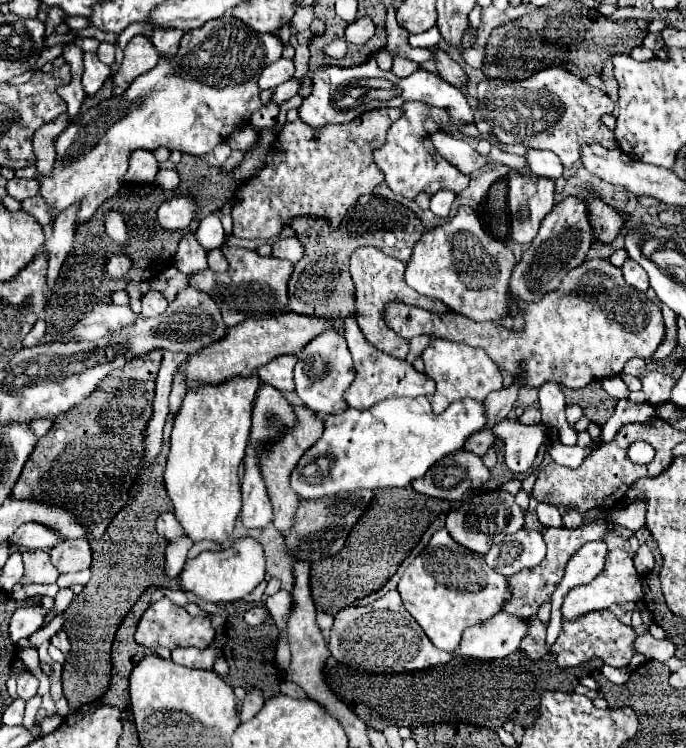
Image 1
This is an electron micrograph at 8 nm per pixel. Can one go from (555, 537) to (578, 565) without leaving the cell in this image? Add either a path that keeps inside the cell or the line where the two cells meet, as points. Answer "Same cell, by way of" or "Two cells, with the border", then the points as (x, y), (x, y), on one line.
Two cells, with the border (550, 601), (556, 587), (561, 583), (566, 563), (573, 557), (573, 554), (578, 552), (585, 544), (593, 540), (603, 539)

